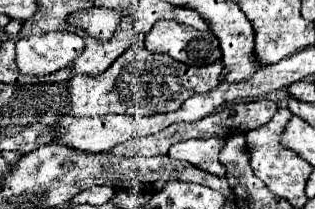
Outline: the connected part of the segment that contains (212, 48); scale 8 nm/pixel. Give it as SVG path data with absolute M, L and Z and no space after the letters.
M177 21L155 23L147 33L145 47L151 53L163 53L193 67L211 65L221 59L221 47L213 33L197 31Z

